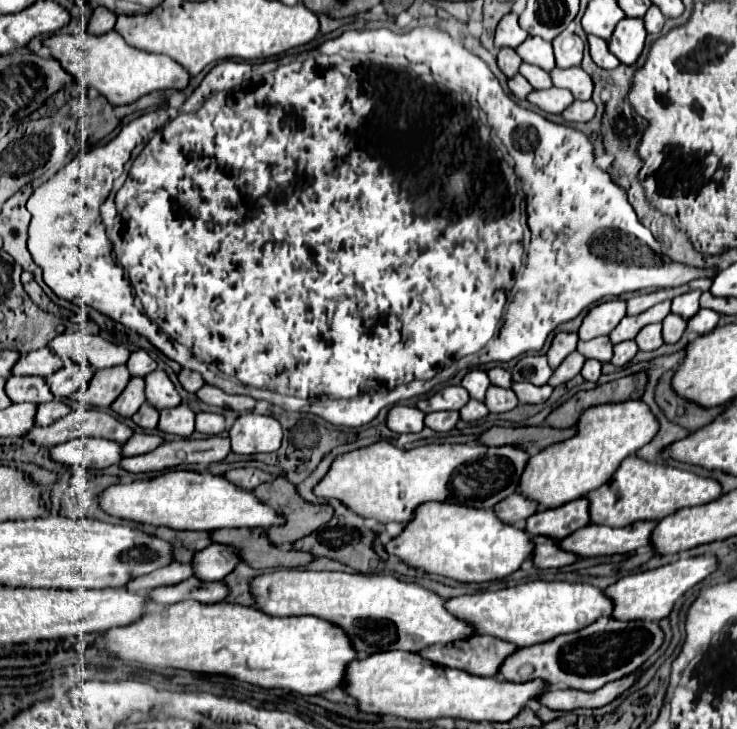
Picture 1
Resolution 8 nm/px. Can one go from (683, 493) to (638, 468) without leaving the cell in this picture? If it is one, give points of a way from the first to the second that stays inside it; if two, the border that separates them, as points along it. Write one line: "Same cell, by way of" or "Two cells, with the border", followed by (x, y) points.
Same cell, by way of (660, 481)

